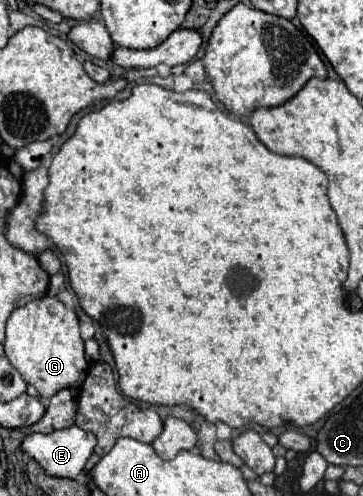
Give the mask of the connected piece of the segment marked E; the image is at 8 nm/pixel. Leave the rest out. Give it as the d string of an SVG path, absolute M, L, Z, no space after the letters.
M78 426L56 430L52 434L28 434L22 440L22 450L32 456L46 470L46 474L60 478L76 478L84 470L90 454L94 452L94 446L96 436L92 436L92 432L84 432Z

